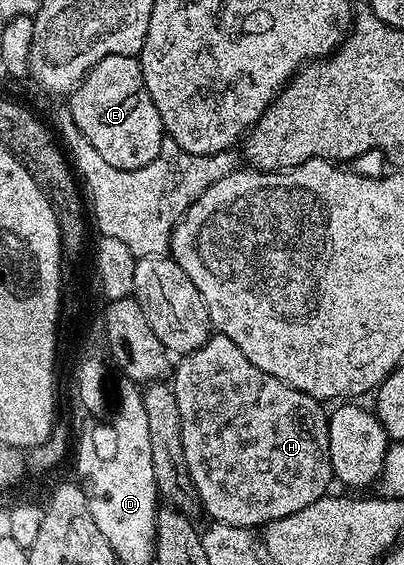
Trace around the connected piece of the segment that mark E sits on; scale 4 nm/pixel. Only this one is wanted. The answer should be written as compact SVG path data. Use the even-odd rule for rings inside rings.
M110 55L87 72L79 86L70 92L69 110L77 129L117 169L132 171L149 165L159 158L165 142L161 113L145 89L145 77L141 73L138 58L133 55Z

